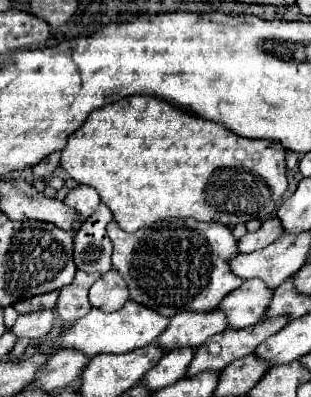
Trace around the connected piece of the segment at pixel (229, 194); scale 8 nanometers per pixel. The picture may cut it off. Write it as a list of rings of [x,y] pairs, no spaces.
[[[132,95],[132,97],[126,97],[126,99],[120,99],[118,103],[112,103],[112,105],[106,105],[102,109],[96,109],[92,111],[92,115],[86,119],[86,123],[74,131],[64,149],[60,151],[62,157],[60,157],[60,167],[78,183],[86,183],[86,185],[92,185],[102,203],[112,211],[114,215],[114,221],[128,233],[132,231],[138,231],[142,227],[148,227],[156,221],[162,221],[166,217],[194,217],[196,221],[220,221],[224,225],[238,225],[238,223],[246,223],[250,219],[268,219],[268,217],[274,217],[276,215],[276,207],[288,187],[286,183],[286,165],[284,165],[284,155],[286,155],[286,149],[278,143],[278,141],[258,141],[258,139],[244,139],[240,135],[234,135],[232,131],[224,129],[224,127],[218,127],[216,123],[212,121],[206,121],[206,119],[200,119],[200,117],[194,117],[162,99],[156,99],[156,97],[150,97],[150,95]]]

